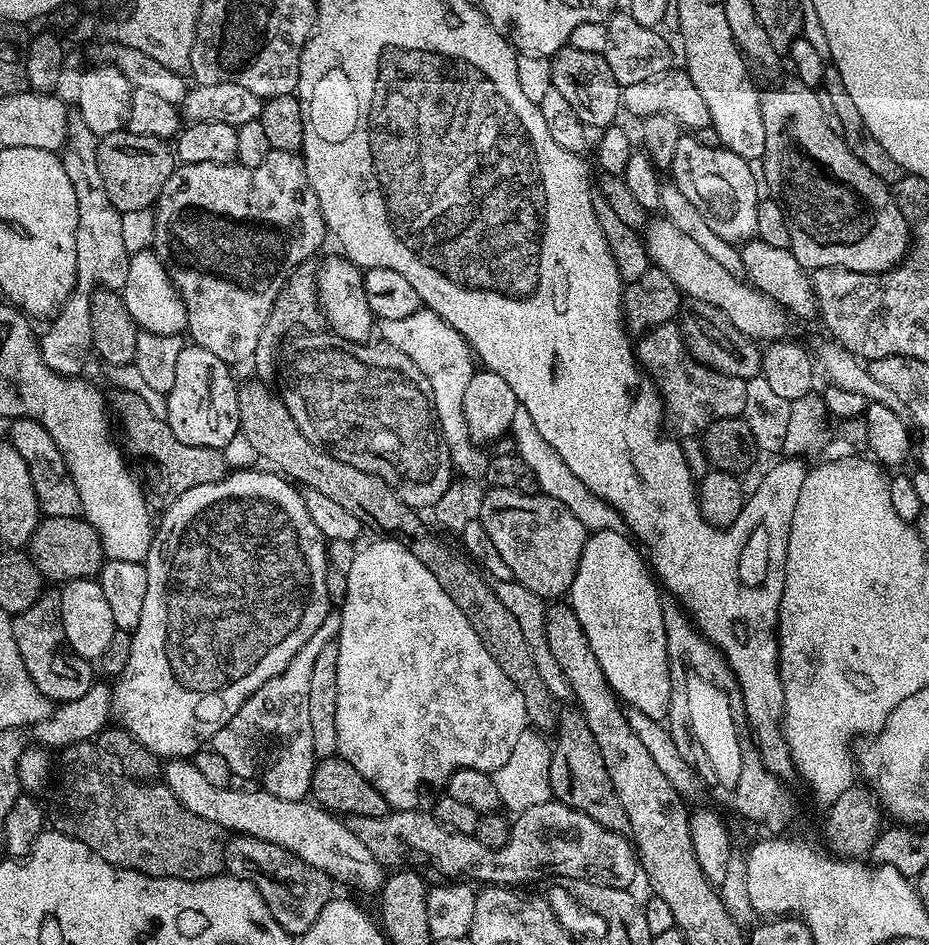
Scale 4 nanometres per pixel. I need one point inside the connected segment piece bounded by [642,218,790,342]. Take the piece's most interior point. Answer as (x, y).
(699, 277)

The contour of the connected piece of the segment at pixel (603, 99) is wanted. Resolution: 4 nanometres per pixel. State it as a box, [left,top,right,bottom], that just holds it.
[551,47,622,130]

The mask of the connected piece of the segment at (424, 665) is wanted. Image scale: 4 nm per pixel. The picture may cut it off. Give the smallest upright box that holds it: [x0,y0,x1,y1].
[337,538,530,812]

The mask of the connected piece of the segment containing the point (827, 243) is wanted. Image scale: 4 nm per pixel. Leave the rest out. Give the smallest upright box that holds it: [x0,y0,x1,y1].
[760,82,910,272]

